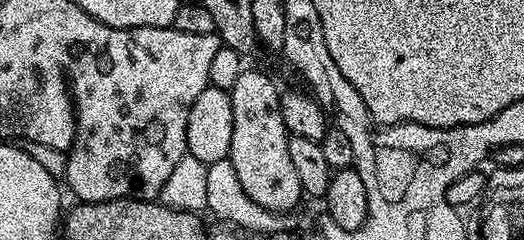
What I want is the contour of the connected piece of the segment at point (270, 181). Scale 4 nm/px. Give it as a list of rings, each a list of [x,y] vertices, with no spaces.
[[[242,70],[235,86],[229,92],[231,115],[234,116],[229,160],[235,166],[239,186],[247,190],[253,202],[259,202],[272,212],[293,212],[296,204],[303,200],[299,173],[291,162],[287,151],[290,134],[283,126],[281,92],[265,72]]]

